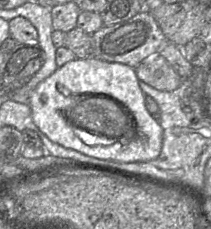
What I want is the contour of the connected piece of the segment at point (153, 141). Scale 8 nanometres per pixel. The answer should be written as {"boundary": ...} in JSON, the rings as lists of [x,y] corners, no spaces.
{"boundary":[[[95,57],[72,60],[58,67],[33,90],[29,107],[38,129],[52,142],[85,155],[117,162],[146,162],[160,154],[163,130],[145,107],[145,94],[139,86],[135,68]]]}

